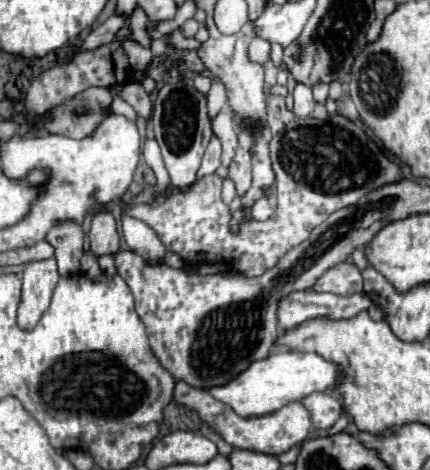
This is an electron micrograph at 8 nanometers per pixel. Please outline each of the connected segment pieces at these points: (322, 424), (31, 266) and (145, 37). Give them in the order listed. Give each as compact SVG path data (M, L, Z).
M327 392L311 394L303 398L301 402L311 412L311 422L313 422L313 428L317 430L329 430L343 412L341 402L333 394L327 394Z
M55 258L29 262L23 272L21 302L17 308L17 326L21 330L33 330L49 308L51 294L59 280Z
M137 8L137 10L133 12L133 16L131 16L131 24L129 24L129 30L131 30L131 34L129 34L131 40L139 42L139 44L145 46L145 48L151 46L151 36L149 36L149 32L147 32L147 16L145 16L143 10Z

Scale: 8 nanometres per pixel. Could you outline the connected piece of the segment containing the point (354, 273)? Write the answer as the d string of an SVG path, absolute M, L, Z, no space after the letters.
M343 262L335 268L327 270L313 286L315 292L333 292L341 296L351 296L357 292L363 292L363 278L355 264Z

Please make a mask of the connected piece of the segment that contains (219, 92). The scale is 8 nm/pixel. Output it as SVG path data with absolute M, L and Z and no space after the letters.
M213 80L213 86L207 94L207 108L209 108L209 118L213 120L225 106L227 102L227 96L223 92L223 84L219 84L219 80Z

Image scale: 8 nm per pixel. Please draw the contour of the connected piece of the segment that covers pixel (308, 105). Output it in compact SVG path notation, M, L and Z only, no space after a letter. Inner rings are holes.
M297 84L295 86L295 108L293 108L293 114L297 118L309 118L313 108L315 108L315 100L313 100L313 94L311 90L305 86L305 84Z

